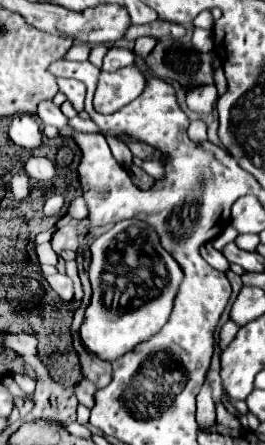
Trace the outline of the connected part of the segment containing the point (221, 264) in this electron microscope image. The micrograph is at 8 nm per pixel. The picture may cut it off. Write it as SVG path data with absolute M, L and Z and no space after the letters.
M203 244L203 246L201 246L201 256L203 256L205 262L211 264L215 270L219 270L219 272L227 272L227 270L229 270L227 258L225 258L219 250L215 250L211 244Z

